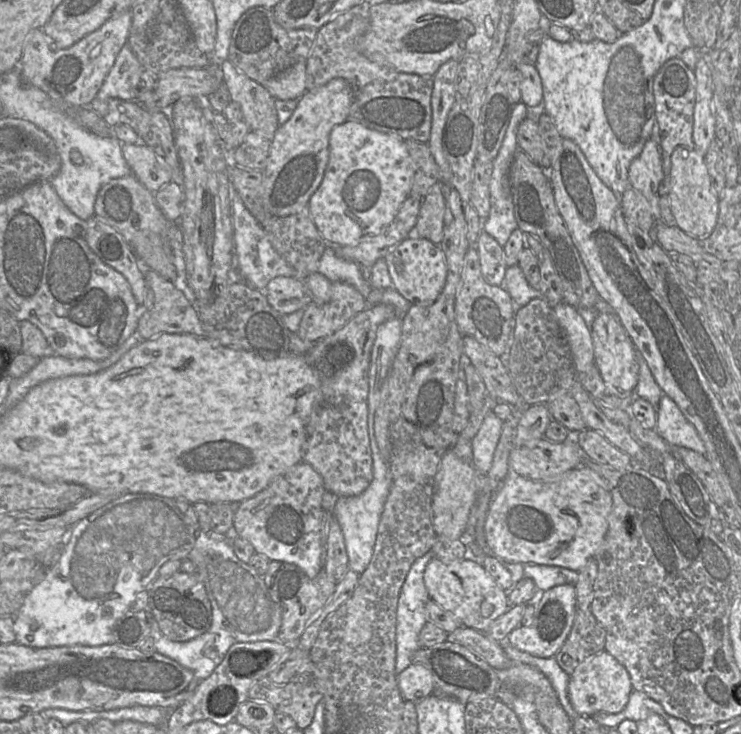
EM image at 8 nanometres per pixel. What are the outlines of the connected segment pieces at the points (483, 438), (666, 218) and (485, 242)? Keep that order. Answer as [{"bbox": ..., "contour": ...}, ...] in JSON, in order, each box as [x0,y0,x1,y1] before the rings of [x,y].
[{"bbox":[472,412,503,475],"contour":[[[489,412],[474,438],[472,447],[472,465],[481,475],[487,475],[491,469],[493,456],[502,431],[503,421],[494,413]]]},{"bbox":[629,136,676,226],"contour":[[[653,136],[630,164],[629,181],[650,203],[655,219],[676,226],[668,197],[669,181],[663,168],[661,150]]]},{"bbox":[477,231,507,286],"contour":[[[482,231],[477,240],[481,272],[485,281],[494,286],[502,286],[507,264],[503,246],[493,237]]]}]

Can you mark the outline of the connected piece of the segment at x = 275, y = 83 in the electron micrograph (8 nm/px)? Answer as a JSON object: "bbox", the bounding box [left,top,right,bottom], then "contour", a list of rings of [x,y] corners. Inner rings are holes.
{"bbox":[261,61,308,100],"contour":[[[299,61],[261,84],[275,99],[298,100],[308,91],[306,88],[306,62]]]}

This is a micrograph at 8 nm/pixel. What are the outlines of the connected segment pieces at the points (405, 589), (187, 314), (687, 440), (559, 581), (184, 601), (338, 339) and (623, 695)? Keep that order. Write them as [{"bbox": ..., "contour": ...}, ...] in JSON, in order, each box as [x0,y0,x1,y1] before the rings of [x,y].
[{"bbox":[396,550,434,675],"contour":[[[432,550],[416,559],[401,588],[396,612],[396,675],[410,666],[413,654],[421,648],[419,635],[423,626],[429,621],[426,605],[430,599],[424,584],[424,571],[432,559],[434,559]]]},{"bbox":[136,265,205,339],"contour":[[[143,265],[144,276],[147,289],[154,293],[154,301],[150,308],[143,309],[138,319],[136,331],[146,339],[155,338],[163,334],[191,334],[196,336],[205,336],[194,304],[176,288],[175,284],[160,276],[157,272]]]},{"bbox":[656,395,706,455],"contour":[[[663,395],[658,403],[656,433],[671,447],[685,447],[706,455],[697,431],[686,420],[676,403]]]},{"bbox":[523,564,578,593],"contour":[[[523,564],[523,575],[531,579],[540,593],[563,584],[572,584],[578,580],[578,572],[558,566]]]},{"bbox":[147,571,212,642],"contour":[[[176,571],[169,576],[159,576],[150,585],[147,611],[156,621],[160,631],[176,642],[192,640],[206,633],[212,624],[212,606],[205,586],[193,573]]]},{"bbox":[302,304,399,497],"contour":[[[386,304],[368,305],[344,326],[315,342],[304,354],[306,361],[318,373],[321,381],[320,402],[309,422],[302,447],[302,461],[310,464],[322,477],[326,491],[337,497],[361,494],[373,479],[373,460],[368,428],[368,369],[377,329],[384,321],[399,316],[396,309]]]},{"bbox":[568,651,633,717],"contour":[[[606,651],[595,654],[578,665],[568,682],[568,697],[574,710],[578,715],[587,717],[593,717],[597,713],[621,712],[633,690],[626,668]]]}]

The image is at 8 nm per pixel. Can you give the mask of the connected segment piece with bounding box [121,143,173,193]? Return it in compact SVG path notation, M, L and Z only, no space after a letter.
M122 143L122 154L141 184L156 192L173 181L173 170L146 145Z

